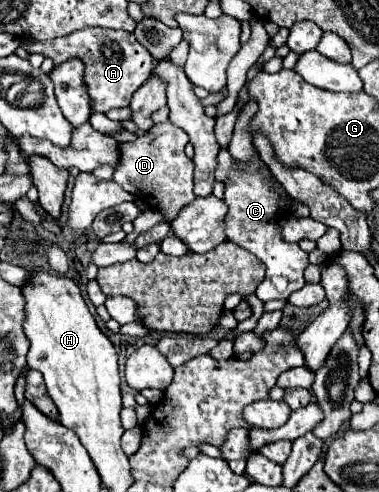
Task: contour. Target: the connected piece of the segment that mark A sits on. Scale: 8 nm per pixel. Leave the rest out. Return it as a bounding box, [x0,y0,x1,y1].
[21,27,155,113]

